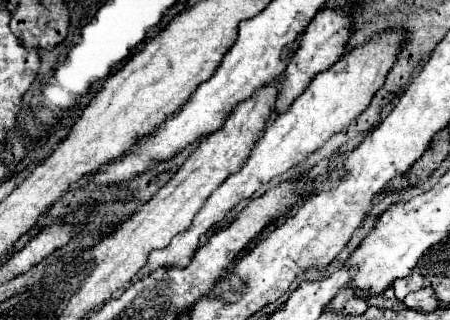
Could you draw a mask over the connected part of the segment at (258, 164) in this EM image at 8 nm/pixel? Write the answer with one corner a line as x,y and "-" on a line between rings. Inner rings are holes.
403,29
387,31
379,37
373,37
365,45
353,49
349,55
343,55
331,69
319,73
309,83
309,87
293,101
289,111
281,113
281,117
277,117
273,123
267,125
263,137
255,143
247,161
243,163
243,167
237,173
229,175
219,185
219,189
215,189
207,197
201,211
195,215
191,227
187,231
183,231
181,235
175,235
173,241
165,249
155,249
153,253
149,253
147,263
141,269
139,277
141,279
149,277
157,269
169,269
169,267
185,269
191,263
195,251
199,249
199,239
203,235
207,235
207,231
215,223
223,221
231,207
235,207
239,201
251,197
255,191
259,191
263,185
267,185
273,177
279,177
285,171
289,171
291,167
303,163
313,151
323,147
335,133
343,131
353,119
357,119
363,113
363,109
367,109
367,105
371,103
375,91
383,85
385,75
391,69
403,39
405,39

